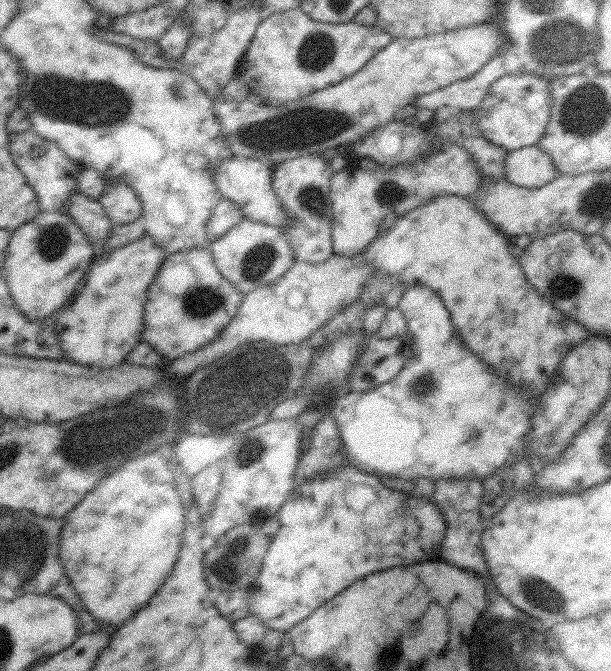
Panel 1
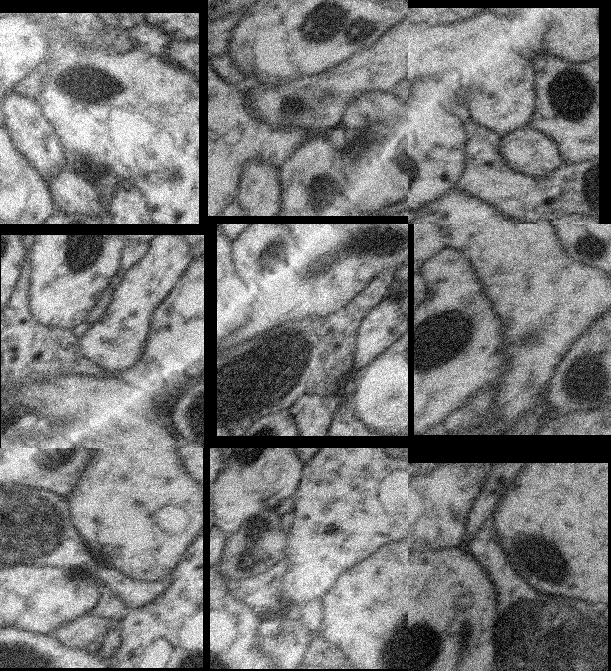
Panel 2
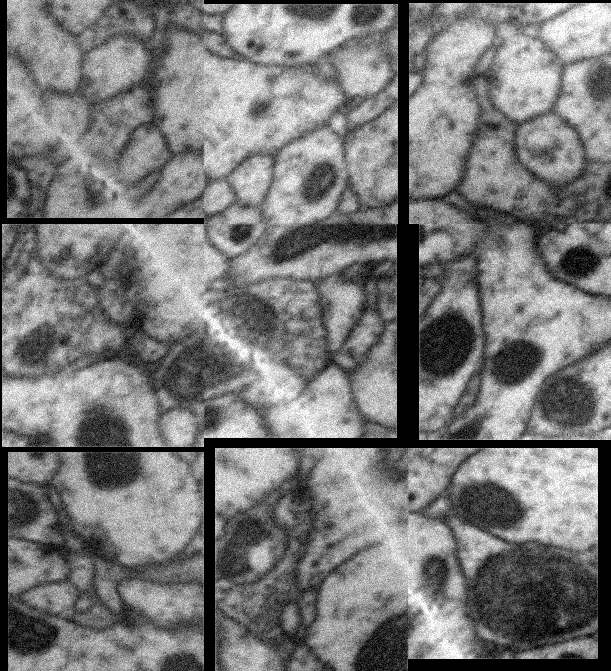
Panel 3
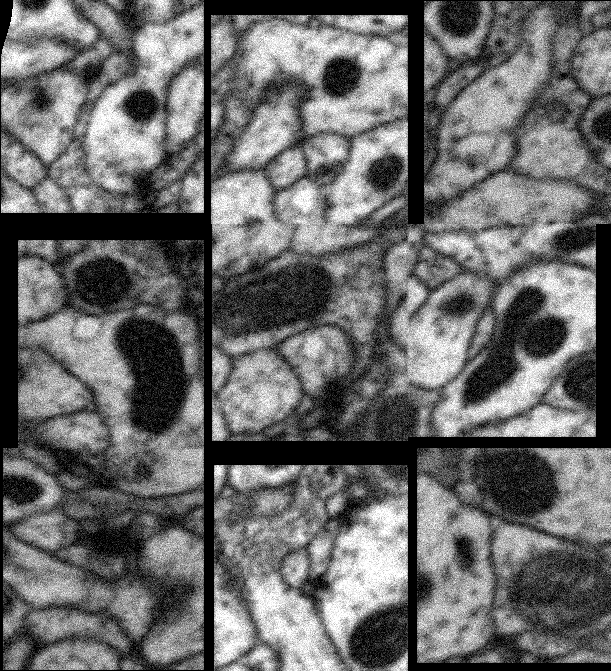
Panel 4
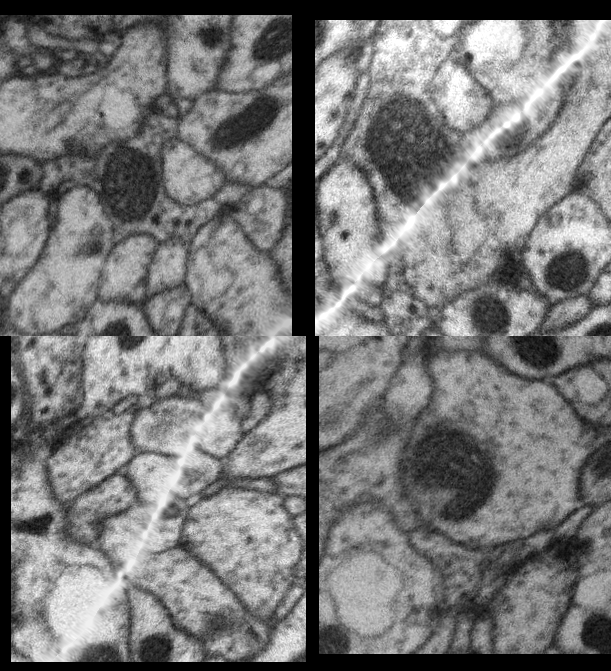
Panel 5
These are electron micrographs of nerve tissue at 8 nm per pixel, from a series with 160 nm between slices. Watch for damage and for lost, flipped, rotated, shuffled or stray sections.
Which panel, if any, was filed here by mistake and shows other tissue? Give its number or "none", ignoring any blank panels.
none

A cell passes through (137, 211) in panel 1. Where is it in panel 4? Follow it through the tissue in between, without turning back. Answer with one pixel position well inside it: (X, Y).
(191, 94)

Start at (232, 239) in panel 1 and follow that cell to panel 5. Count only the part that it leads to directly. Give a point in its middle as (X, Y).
(168, 313)

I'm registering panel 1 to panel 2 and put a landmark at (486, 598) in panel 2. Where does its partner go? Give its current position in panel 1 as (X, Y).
(458, 609)

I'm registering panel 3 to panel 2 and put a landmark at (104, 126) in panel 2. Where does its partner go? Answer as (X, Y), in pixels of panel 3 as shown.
(136, 79)

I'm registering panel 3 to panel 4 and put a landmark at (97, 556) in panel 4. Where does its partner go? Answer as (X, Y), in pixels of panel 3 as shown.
(95, 622)

